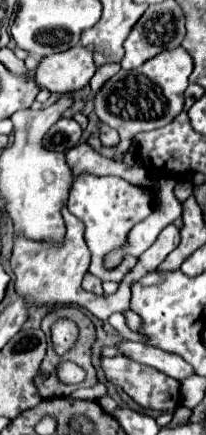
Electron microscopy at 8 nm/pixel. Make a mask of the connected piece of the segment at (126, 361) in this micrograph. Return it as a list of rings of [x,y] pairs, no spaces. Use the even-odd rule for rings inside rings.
[[[122,354],[115,356],[115,359],[103,359],[101,367],[107,375],[107,379],[111,383],[115,383],[117,387],[121,387],[129,397],[133,397],[141,407],[157,411],[175,411],[175,407],[179,407],[181,403],[181,395],[179,395],[179,383],[171,377],[167,377],[165,373],[159,373],[159,369],[155,367],[147,367],[141,365],[137,361],[133,361]]]

